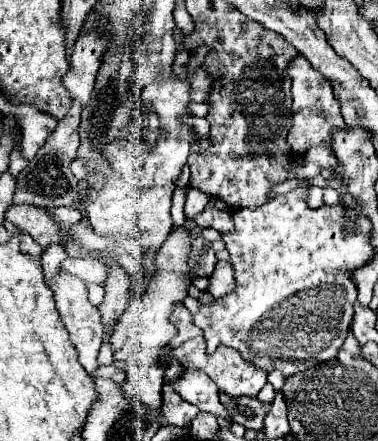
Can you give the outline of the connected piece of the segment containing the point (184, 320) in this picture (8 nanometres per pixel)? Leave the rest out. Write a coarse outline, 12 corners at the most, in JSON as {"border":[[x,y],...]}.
{"border":[[182,303],[175,306],[170,321],[178,331],[170,342],[174,348],[203,335],[194,326],[192,314]]}

